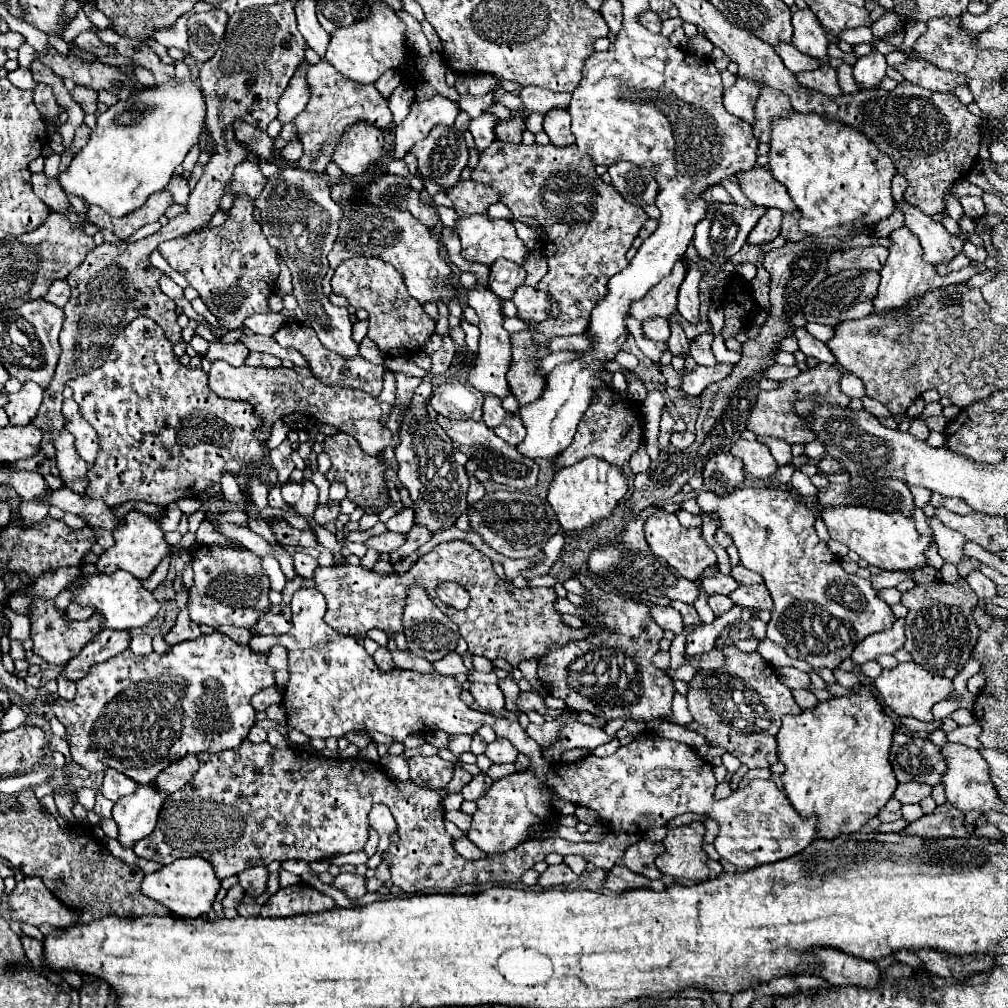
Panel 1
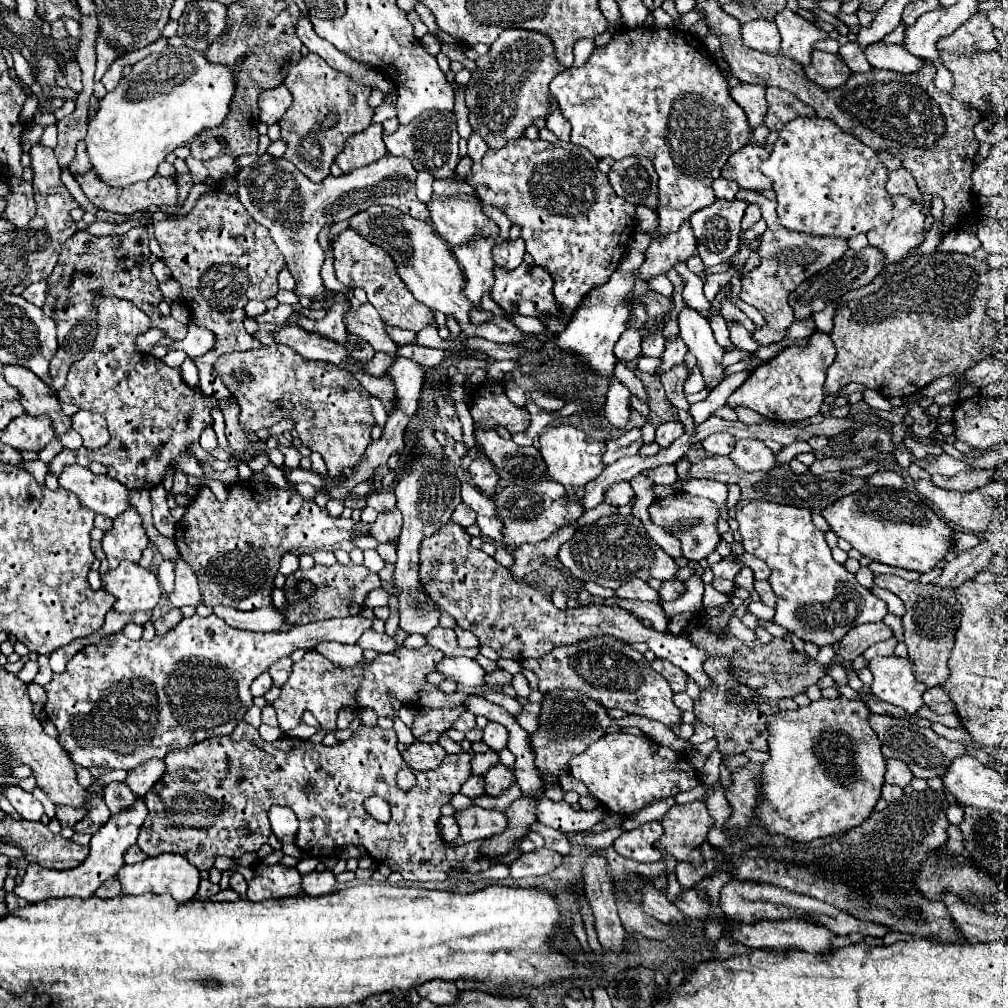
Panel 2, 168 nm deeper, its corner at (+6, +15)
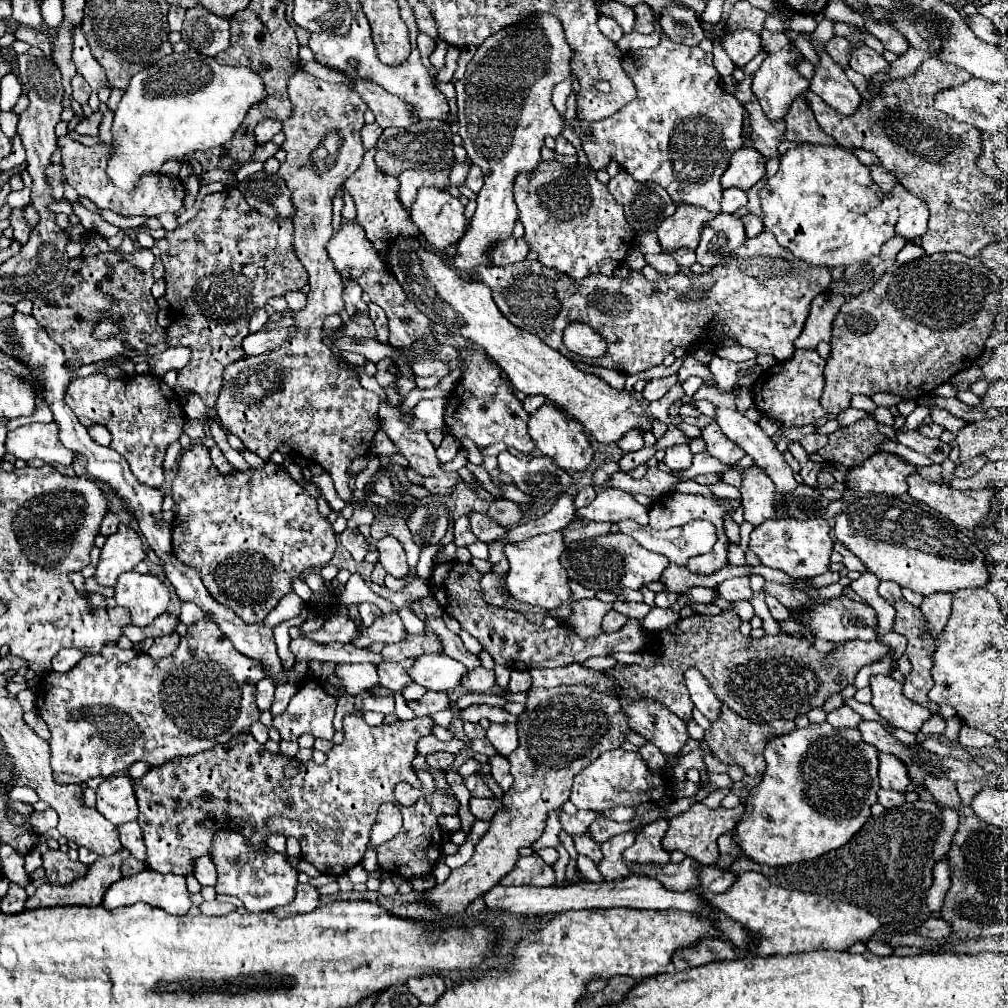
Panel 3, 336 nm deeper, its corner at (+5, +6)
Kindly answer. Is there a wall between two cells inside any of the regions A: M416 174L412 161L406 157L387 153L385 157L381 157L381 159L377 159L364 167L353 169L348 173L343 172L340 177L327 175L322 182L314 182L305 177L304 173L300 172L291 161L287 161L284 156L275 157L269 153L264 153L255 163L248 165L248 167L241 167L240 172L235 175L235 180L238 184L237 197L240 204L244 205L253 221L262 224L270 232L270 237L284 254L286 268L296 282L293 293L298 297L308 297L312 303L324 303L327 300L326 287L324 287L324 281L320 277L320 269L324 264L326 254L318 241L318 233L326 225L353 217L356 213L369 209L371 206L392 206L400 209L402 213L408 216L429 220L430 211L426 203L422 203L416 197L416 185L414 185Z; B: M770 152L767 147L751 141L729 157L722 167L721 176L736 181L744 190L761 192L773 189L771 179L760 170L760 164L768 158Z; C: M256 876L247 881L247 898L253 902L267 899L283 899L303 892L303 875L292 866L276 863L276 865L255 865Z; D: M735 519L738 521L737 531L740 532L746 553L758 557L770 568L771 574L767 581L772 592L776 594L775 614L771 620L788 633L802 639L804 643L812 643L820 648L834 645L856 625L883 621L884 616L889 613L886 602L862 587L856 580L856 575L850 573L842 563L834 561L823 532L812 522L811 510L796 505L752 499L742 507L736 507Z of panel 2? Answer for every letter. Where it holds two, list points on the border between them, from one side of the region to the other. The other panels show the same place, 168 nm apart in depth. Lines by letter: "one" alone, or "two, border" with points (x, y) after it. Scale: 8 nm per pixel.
A: one
B: one
C: one
D: one

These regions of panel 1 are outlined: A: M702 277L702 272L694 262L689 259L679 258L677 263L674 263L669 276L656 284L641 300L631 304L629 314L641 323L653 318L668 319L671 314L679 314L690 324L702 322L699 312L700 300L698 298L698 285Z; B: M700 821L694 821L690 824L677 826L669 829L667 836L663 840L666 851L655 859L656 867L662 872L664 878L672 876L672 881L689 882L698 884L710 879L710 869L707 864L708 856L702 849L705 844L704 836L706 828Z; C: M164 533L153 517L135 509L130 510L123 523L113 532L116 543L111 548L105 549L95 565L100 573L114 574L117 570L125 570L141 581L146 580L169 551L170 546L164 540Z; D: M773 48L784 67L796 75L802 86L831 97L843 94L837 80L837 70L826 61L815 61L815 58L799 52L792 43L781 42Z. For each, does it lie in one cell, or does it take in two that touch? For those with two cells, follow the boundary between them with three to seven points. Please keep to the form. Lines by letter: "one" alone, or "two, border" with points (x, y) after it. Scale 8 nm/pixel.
A: two, border (684, 258), (686, 272), (677, 294), (677, 313)
B: one
C: one
D: two, border (826, 62), (811, 70), (800, 71), (794, 74)

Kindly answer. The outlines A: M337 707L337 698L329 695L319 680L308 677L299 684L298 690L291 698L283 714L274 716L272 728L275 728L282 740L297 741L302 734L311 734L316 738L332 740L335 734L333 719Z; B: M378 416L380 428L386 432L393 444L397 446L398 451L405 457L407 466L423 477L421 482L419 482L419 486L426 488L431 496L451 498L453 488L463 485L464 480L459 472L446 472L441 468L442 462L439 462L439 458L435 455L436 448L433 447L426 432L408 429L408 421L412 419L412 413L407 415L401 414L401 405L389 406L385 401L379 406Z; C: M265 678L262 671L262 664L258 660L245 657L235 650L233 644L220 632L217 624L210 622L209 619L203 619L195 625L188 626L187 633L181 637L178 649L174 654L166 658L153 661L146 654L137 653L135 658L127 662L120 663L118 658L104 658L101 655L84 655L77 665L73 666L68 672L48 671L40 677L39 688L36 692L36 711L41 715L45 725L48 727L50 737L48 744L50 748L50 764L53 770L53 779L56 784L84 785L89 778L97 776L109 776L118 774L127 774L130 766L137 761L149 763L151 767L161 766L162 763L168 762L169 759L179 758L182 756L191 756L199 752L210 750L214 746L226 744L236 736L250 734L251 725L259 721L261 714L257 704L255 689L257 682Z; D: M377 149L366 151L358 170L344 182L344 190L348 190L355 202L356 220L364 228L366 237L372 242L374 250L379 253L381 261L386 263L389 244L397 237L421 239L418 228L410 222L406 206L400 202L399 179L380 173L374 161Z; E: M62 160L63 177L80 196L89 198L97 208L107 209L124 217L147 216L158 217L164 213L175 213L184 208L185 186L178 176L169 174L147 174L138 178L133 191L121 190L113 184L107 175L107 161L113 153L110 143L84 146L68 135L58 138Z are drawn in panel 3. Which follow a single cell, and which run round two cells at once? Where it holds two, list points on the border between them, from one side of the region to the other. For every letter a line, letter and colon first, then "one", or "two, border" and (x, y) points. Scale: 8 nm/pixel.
A: one
B: one
C: one
D: one
E: one

